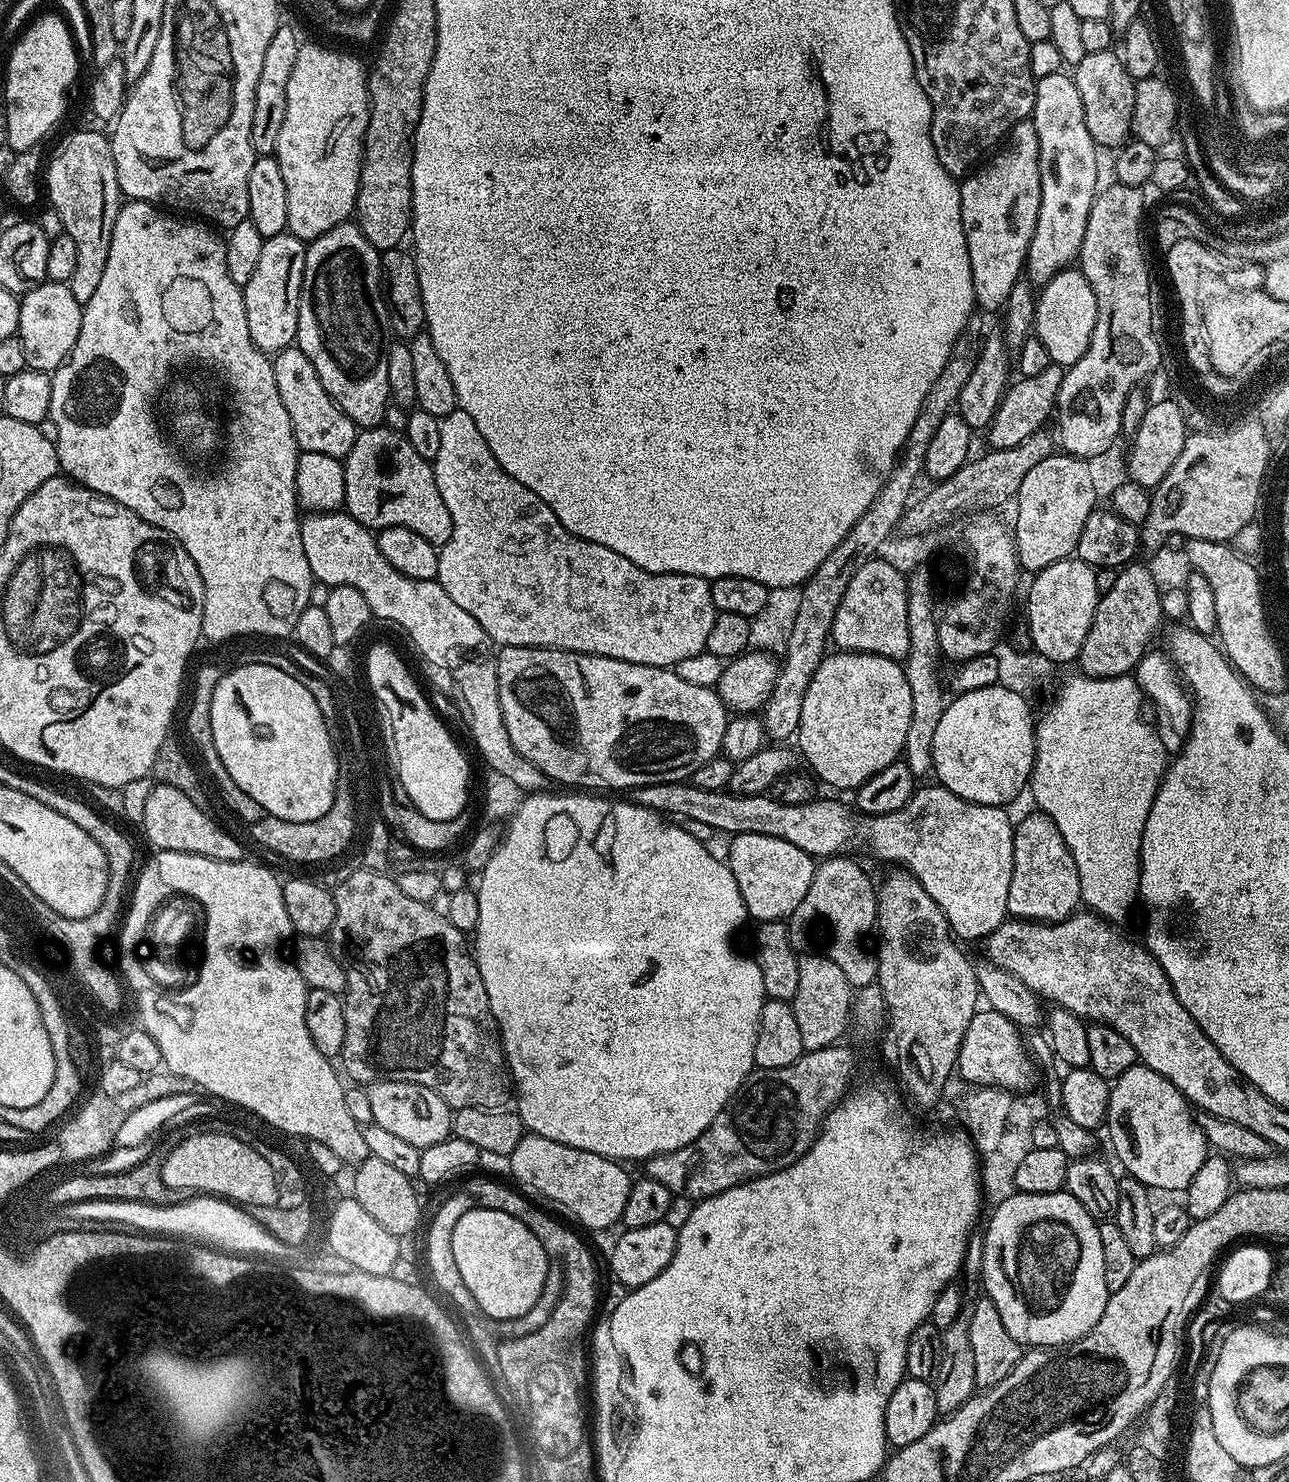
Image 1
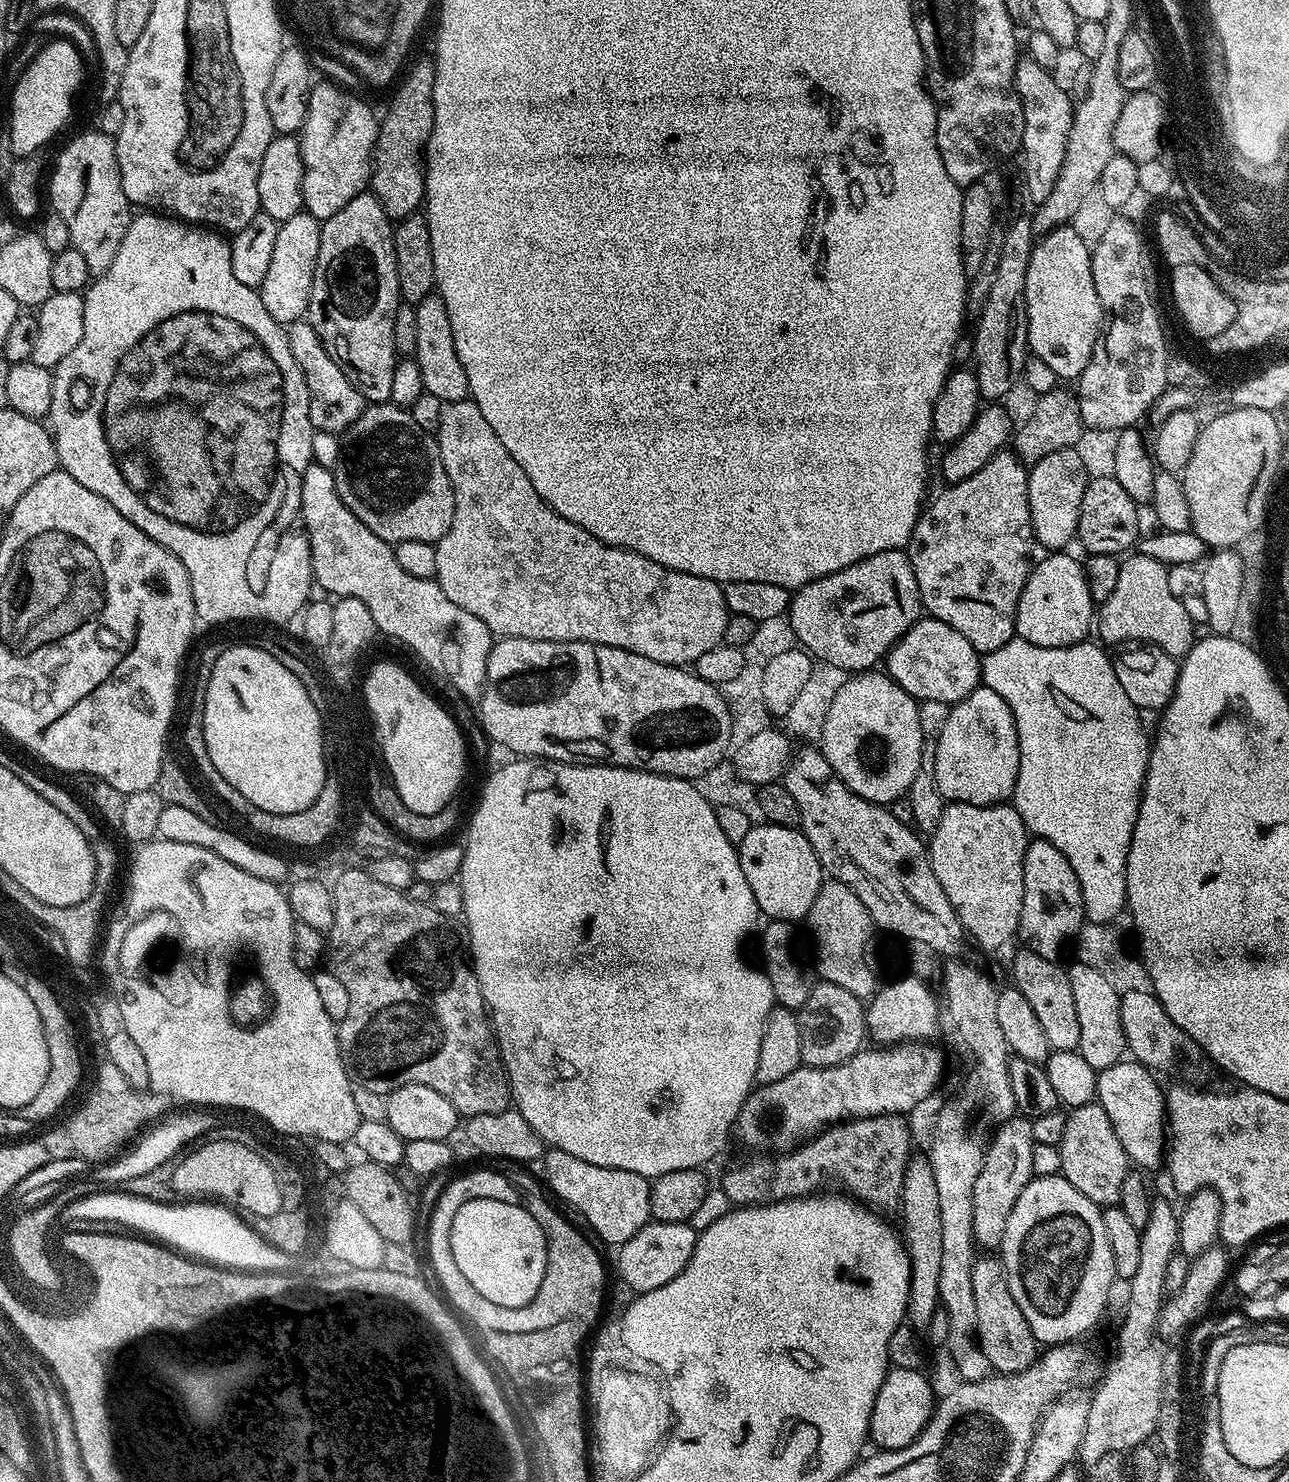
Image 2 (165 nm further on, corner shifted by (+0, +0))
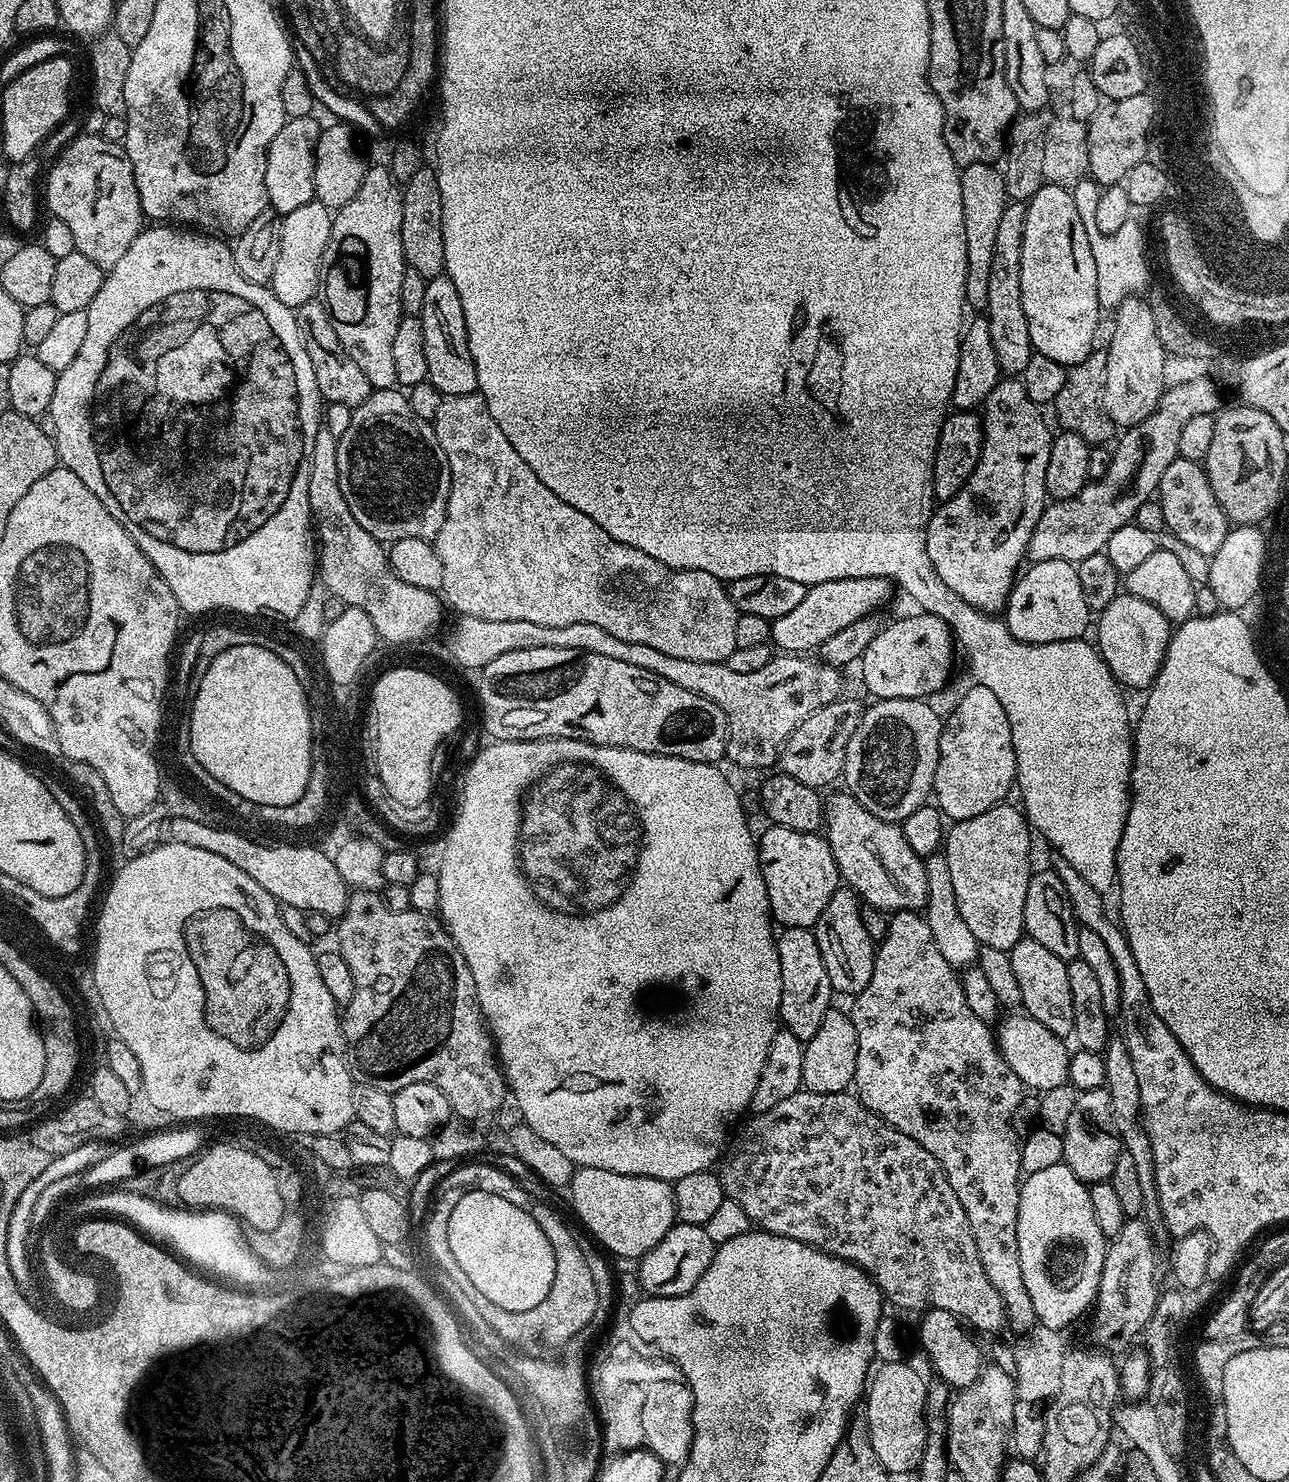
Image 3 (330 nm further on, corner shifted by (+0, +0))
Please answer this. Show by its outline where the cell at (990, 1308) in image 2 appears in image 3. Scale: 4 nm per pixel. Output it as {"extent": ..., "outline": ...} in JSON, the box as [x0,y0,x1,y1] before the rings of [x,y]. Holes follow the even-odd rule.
{"extent":[850,912,1038,1334],"outline":[[[894,912],[891,913],[888,929],[884,932],[884,941],[876,944],[876,957],[874,958],[874,974],[870,974],[870,982],[866,982],[866,990],[862,990],[851,1001],[850,1015],[854,1034],[858,1034],[858,1066],[856,1067],[856,1079],[854,1081],[855,1095],[866,1105],[869,1110],[884,1119],[890,1126],[902,1130],[922,1150],[930,1150],[934,1158],[944,1167],[946,1178],[950,1186],[954,1186],[954,1194],[958,1194],[958,1202],[962,1202],[962,1210],[966,1210],[966,1218],[970,1218],[970,1230],[974,1230],[974,1242],[978,1246],[978,1258],[982,1260],[982,1270],[986,1270],[986,1278],[990,1278],[990,1286],[998,1290],[998,1294],[1004,1303],[1004,1315],[1007,1323],[1012,1324],[1016,1332],[1028,1334],[1038,1324],[1034,1314],[1034,1306],[1030,1303],[1030,1294],[1026,1290],[1026,1282],[1022,1278],[1022,1262],[1018,1258],[1018,1198],[1020,1197],[1020,1186],[1022,1183],[1022,1173],[1020,1171],[1020,1145],[1021,1141],[1016,1140],[1016,1128],[1012,1125],[1012,1119],[1016,1116],[1016,1111],[1021,1111],[1026,1099],[1026,1089],[1024,1084],[1010,1070],[1010,1066],[1002,1058],[1000,1046],[996,1042],[993,1029],[982,1018],[978,1018],[970,1011],[970,1006],[966,1006],[966,994],[962,994],[962,982],[957,969],[954,969],[942,958],[938,951],[938,946],[934,946],[930,926],[924,920],[920,912]]]}

